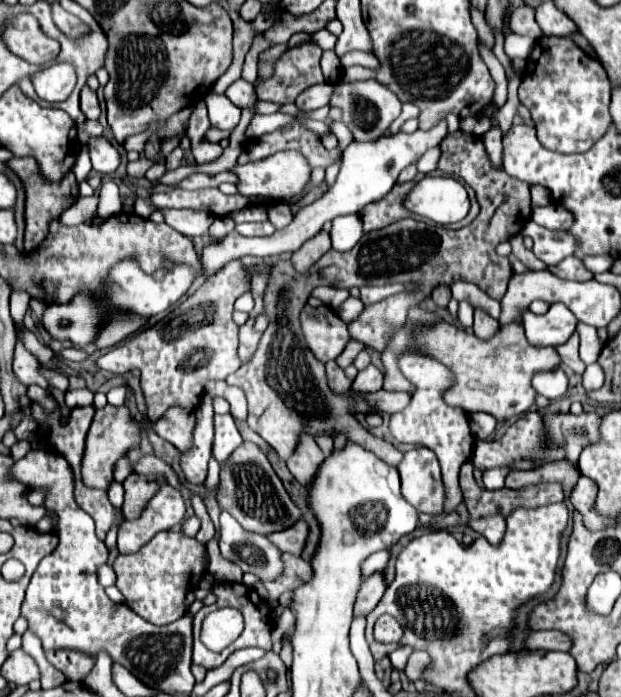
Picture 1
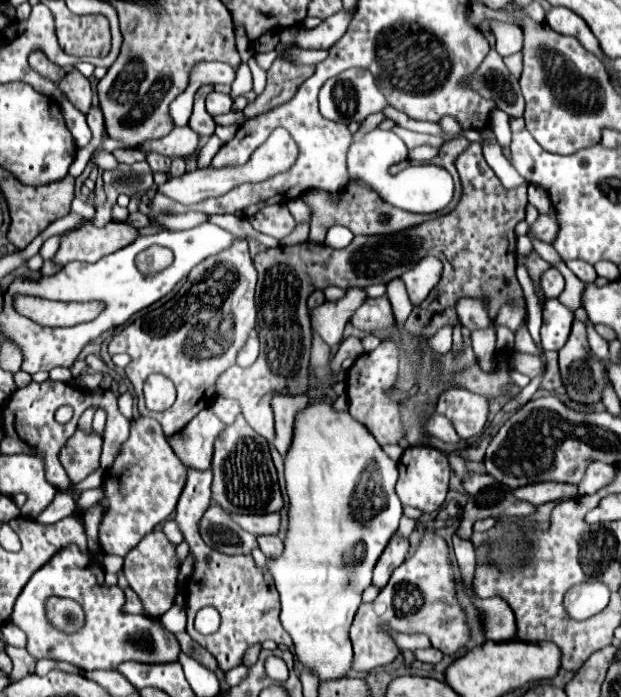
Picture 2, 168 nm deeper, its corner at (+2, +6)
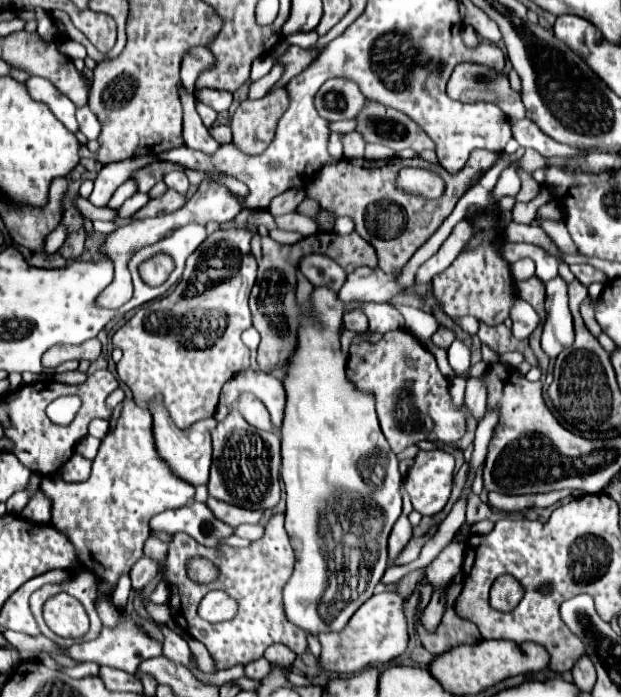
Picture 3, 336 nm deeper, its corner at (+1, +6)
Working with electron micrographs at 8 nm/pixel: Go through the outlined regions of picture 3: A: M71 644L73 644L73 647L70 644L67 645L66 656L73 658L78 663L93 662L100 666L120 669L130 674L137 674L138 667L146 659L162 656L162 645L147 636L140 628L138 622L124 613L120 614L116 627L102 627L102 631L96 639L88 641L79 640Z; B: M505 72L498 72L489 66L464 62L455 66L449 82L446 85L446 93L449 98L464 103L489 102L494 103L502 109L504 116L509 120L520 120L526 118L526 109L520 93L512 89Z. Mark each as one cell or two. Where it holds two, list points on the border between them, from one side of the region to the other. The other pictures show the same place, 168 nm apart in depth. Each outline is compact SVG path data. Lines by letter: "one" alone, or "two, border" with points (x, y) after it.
A: one
B: one

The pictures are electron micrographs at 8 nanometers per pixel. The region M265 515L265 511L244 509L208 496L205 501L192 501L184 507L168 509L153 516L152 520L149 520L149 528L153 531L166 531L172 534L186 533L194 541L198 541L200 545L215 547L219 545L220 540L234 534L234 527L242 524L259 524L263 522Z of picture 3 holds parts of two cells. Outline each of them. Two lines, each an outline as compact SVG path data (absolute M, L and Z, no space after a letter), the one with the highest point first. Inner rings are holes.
M210 496L206 498L205 502L217 519L232 528L242 524L259 524L263 522L263 517L266 515L265 511L244 509Z
M205 501L165 510L149 520L149 528L172 534L186 533L205 547L218 546L220 540L234 534L234 528L217 519Z

